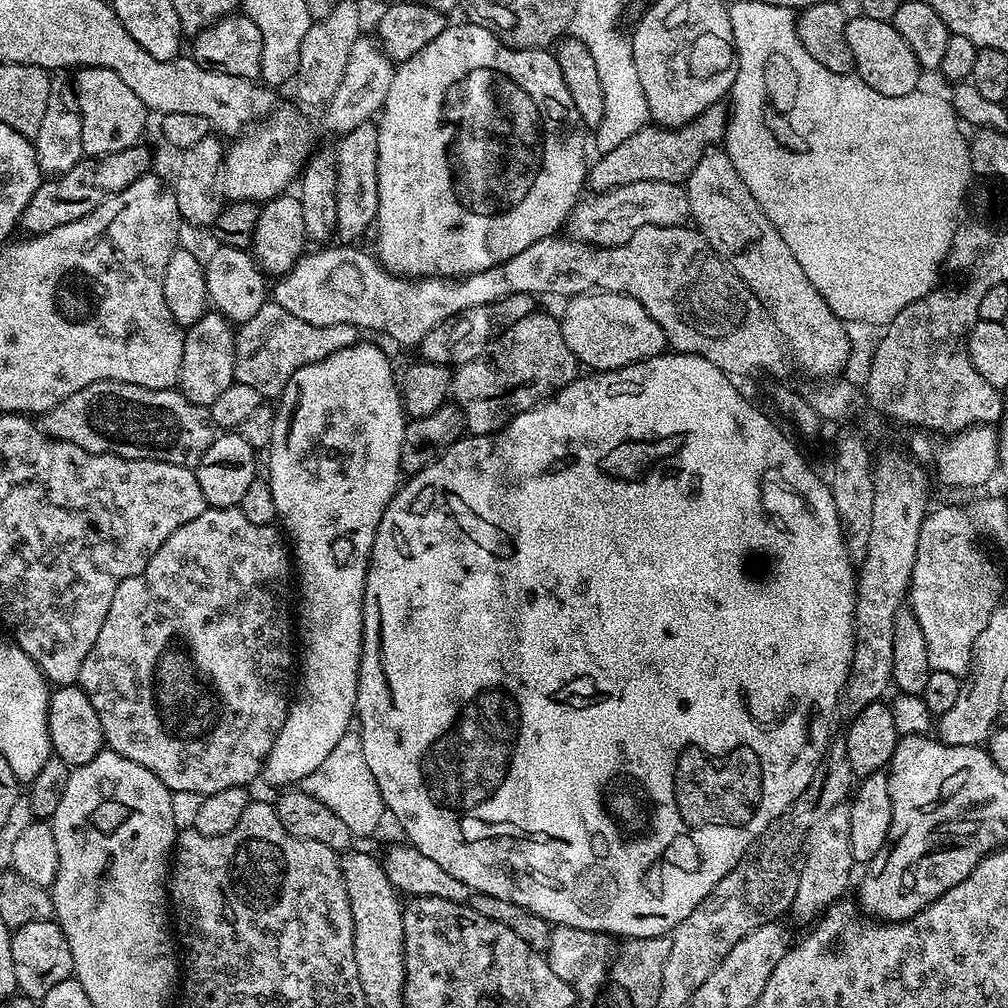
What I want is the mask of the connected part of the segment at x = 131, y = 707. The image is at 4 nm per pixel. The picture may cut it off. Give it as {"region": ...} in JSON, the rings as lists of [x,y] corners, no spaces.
{"region":[[[205,507],[198,518],[178,526],[178,530],[174,530],[174,534],[170,534],[170,538],[158,546],[154,558],[146,562],[146,570],[126,578],[118,590],[114,590],[110,610],[106,610],[106,622],[102,622],[102,631],[98,633],[90,654],[86,654],[86,662],[82,662],[78,687],[84,691],[86,698],[90,698],[90,706],[94,706],[98,722],[102,722],[105,745],[111,751],[122,754],[122,758],[130,758],[130,762],[146,766],[146,770],[159,778],[171,793],[190,790],[206,797],[218,794],[218,790],[248,788],[251,780],[259,781],[266,758],[278,738],[278,730],[282,730],[282,722],[286,722],[290,703],[288,671],[294,668],[294,612],[288,609],[288,583],[291,580],[293,583],[294,564],[281,529],[272,524],[250,522],[250,518],[246,518],[239,507]]]}

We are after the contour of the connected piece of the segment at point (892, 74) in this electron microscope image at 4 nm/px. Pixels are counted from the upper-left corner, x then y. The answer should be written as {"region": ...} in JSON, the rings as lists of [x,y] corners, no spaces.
{"region":[[[863,14],[854,15],[846,26],[846,42],[850,42],[850,54],[854,56],[854,72],[870,90],[883,96],[905,96],[921,87],[922,69],[914,50],[894,30],[891,22],[870,18]]]}

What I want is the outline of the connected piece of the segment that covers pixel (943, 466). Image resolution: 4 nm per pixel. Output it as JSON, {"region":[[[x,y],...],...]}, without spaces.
{"region":[[[977,424],[975,428],[966,428],[952,435],[937,438],[927,431],[920,430],[912,440],[910,456],[917,465],[929,466],[936,476],[952,488],[980,488],[1000,467],[1000,437],[995,427]]]}

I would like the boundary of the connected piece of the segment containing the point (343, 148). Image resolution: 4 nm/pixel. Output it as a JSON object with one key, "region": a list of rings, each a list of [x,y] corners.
{"region":[[[369,122],[354,126],[354,130],[339,137],[340,146],[335,147],[338,166],[338,216],[336,236],[344,242],[356,242],[364,231],[371,229],[378,214],[378,130],[376,124]]]}

